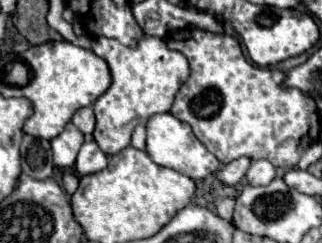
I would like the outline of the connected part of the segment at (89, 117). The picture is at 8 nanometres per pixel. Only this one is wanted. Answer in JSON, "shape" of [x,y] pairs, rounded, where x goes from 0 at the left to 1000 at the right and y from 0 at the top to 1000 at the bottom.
{"shape":[[[255,440],[255,449],[242,449],[236,465],[230,465],[230,481],[224,481],[224,506],[261,547],[261,556],[273,556],[273,547],[286,547],[292,539],[292,457],[286,457],[286,440]]]}

